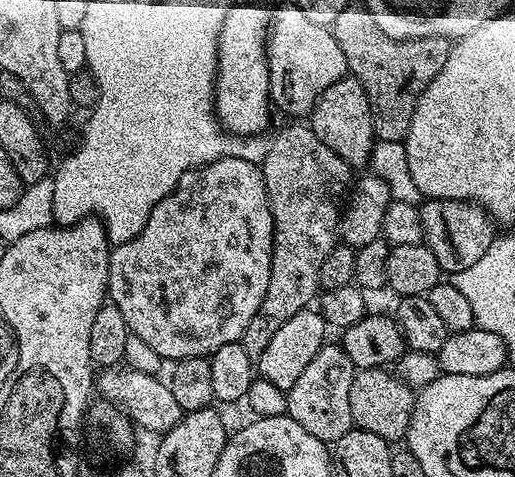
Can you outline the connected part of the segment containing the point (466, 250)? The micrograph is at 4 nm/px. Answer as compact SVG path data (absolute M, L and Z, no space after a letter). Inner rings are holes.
M424 198L419 203L423 245L434 252L441 271L451 276L471 268L481 256L486 256L486 248L498 237L497 223L483 206L474 202L459 202L453 198Z

